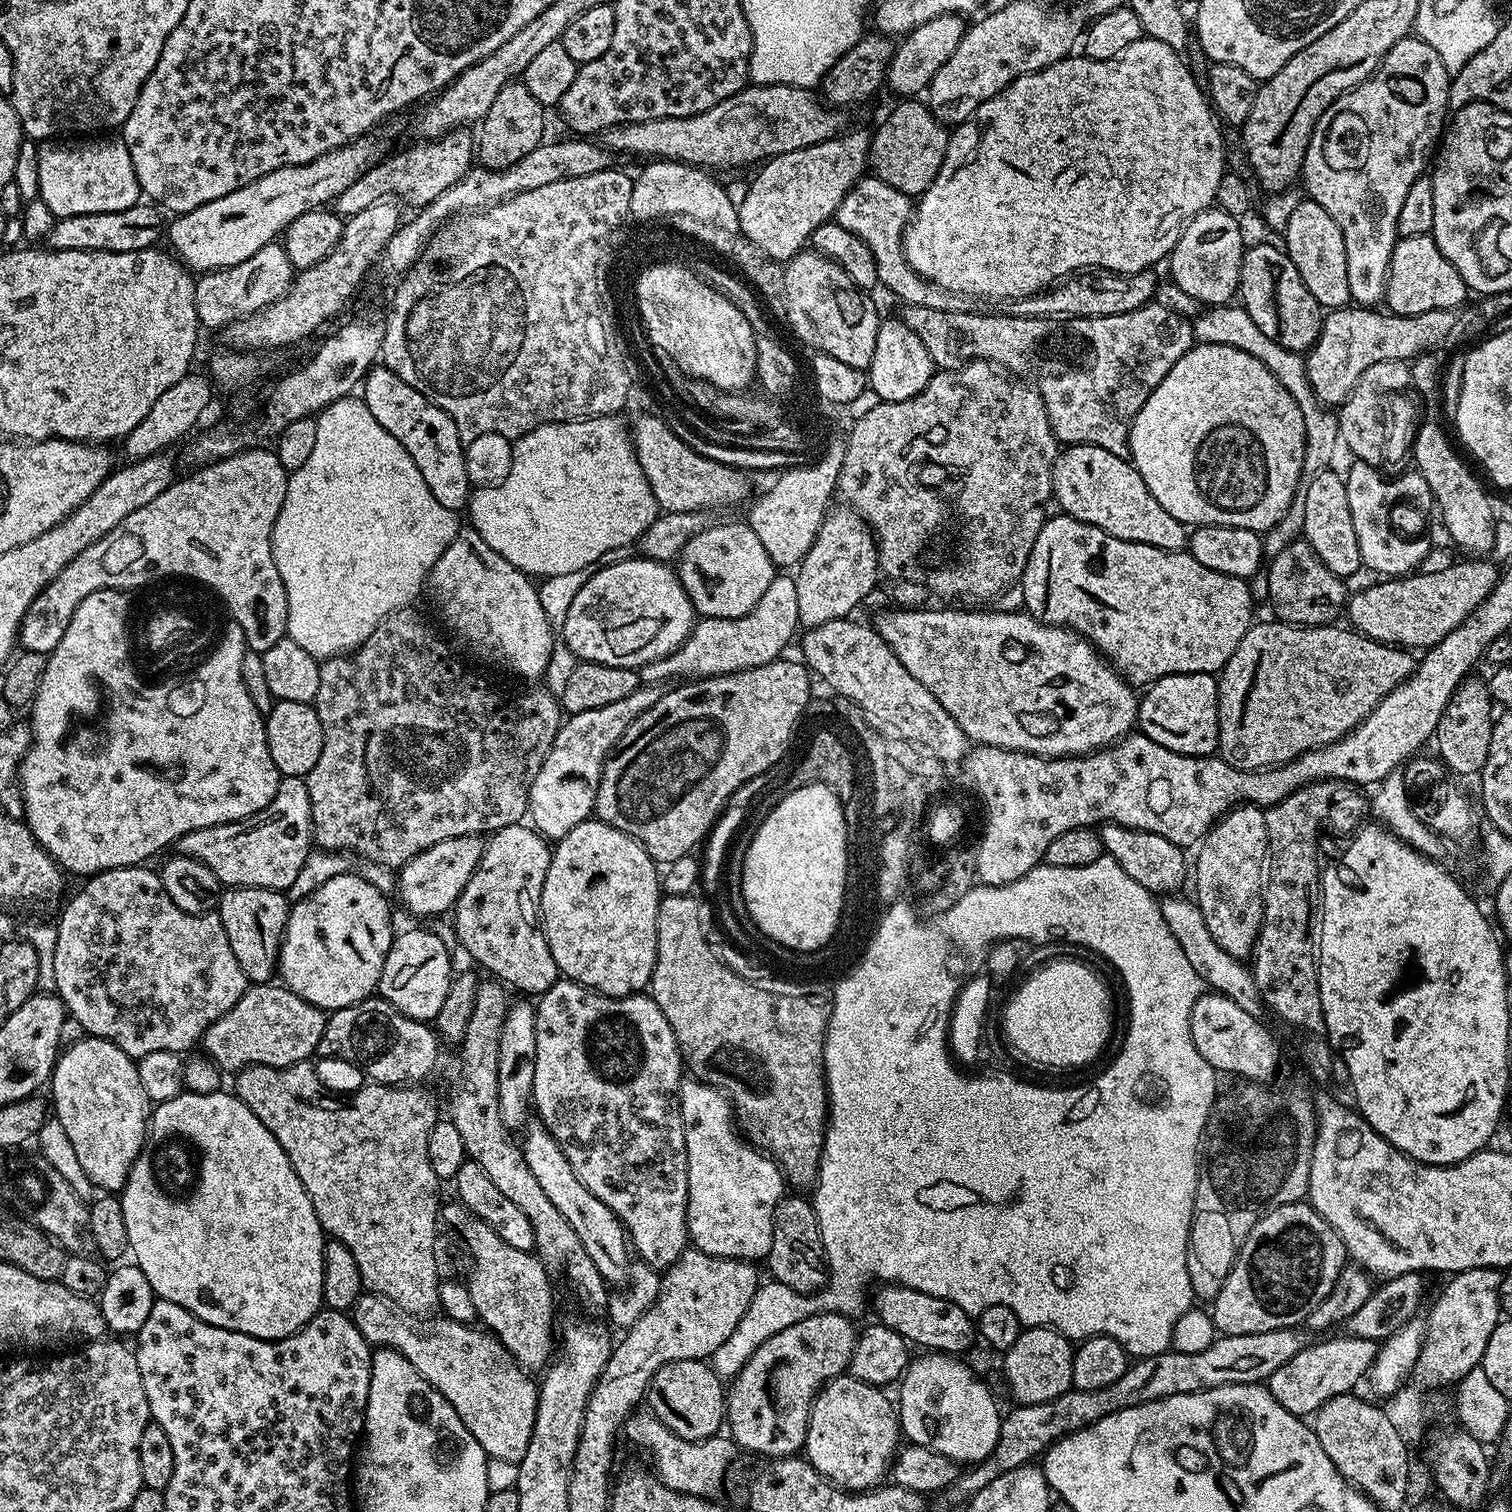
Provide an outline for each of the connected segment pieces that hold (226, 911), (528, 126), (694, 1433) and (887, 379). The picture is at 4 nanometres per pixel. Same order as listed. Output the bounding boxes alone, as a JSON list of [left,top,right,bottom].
[[218,888,290,984],[478,82,545,172],[646,1360,726,1440],[866,318,934,402]]

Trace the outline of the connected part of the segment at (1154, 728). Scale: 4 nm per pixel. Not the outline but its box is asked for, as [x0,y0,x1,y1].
[1138,672,1220,756]

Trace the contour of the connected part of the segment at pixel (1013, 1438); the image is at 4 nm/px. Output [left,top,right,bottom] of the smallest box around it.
[942,1328,1308,1506]

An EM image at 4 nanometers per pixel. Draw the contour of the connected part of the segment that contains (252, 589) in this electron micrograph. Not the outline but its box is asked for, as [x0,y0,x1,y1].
[18,446,289,654]

